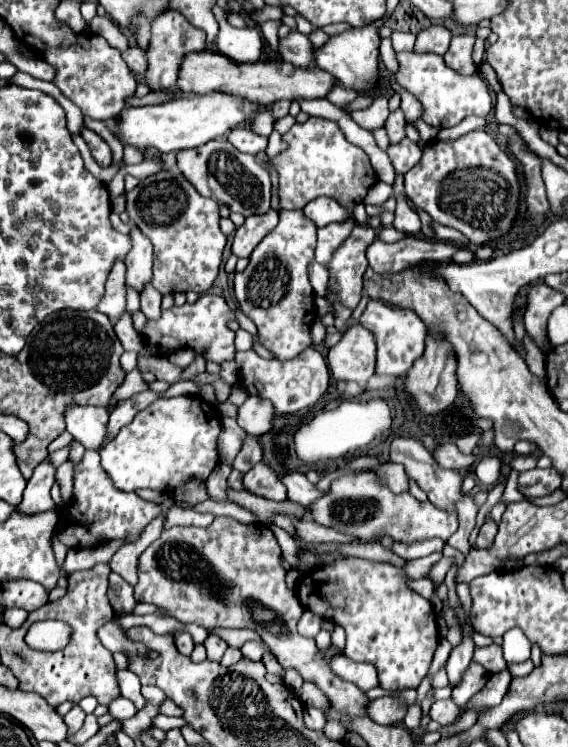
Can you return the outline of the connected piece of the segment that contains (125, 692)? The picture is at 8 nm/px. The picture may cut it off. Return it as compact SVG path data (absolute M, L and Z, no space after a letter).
M118 671L116 675L118 675L118 685L120 685L120 691L122 691L122 697L130 699L136 705L136 709L142 709L146 699L140 693L138 677L132 671Z

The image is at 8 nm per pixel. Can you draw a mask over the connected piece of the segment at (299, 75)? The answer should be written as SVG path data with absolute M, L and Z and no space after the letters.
M204 49L198 53L188 53L184 55L180 63L180 75L178 75L178 89L184 93L212 93L212 91L222 91L230 95L242 95L244 99L252 99L260 103L260 107L270 107L272 103L280 99L318 99L326 97L326 93L334 87L334 77L328 75L326 71L312 67L312 69L302 69L302 67L292 67L292 63L286 61L256 61L256 63L236 63L216 51Z

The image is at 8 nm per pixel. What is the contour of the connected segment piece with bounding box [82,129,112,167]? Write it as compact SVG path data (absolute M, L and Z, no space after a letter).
M90 129L82 131L82 137L88 143L88 147L90 147L92 157L96 159L96 163L100 163L100 167L108 167L112 163L112 151L110 151L108 143L100 135L96 135L94 131L90 131Z

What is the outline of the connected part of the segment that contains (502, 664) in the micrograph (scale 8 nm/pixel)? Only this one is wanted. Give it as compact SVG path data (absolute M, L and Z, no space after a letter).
M488 645L488 647L476 647L474 651L474 661L480 663L486 673L500 673L506 669L506 661L502 657L502 649L498 645Z

